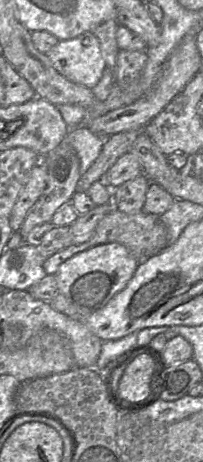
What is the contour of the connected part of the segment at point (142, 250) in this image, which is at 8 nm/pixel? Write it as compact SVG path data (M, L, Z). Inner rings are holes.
M118 209L105 215L97 224L92 237L81 244L72 245L48 257L43 263L47 275L55 275L59 266L74 255L100 244L117 242L124 245L138 260L145 260L169 246L167 244L167 229L159 219L161 215L148 214L144 210L135 214L126 214Z

